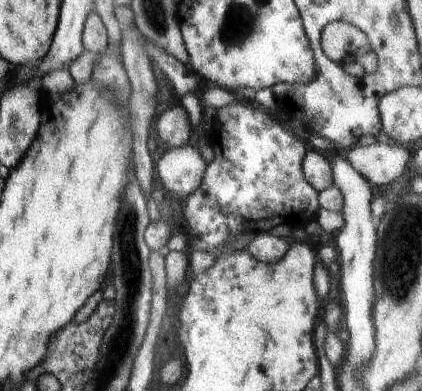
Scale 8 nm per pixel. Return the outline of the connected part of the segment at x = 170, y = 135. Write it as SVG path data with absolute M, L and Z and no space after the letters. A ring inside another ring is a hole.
M176 105L162 113L156 121L156 133L169 148L177 148L190 143L194 128L184 106Z

